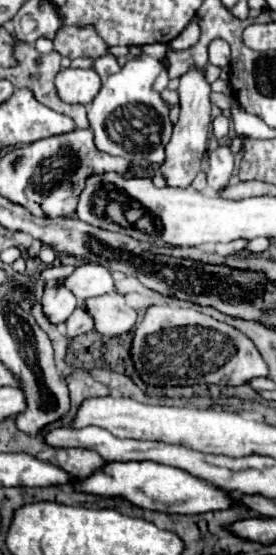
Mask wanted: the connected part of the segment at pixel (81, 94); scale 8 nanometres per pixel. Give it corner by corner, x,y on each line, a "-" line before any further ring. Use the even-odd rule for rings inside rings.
65,68
57,74
55,88
63,102
87,106
97,96
97,92
101,88
101,80
99,80
97,72
91,68
89,70

